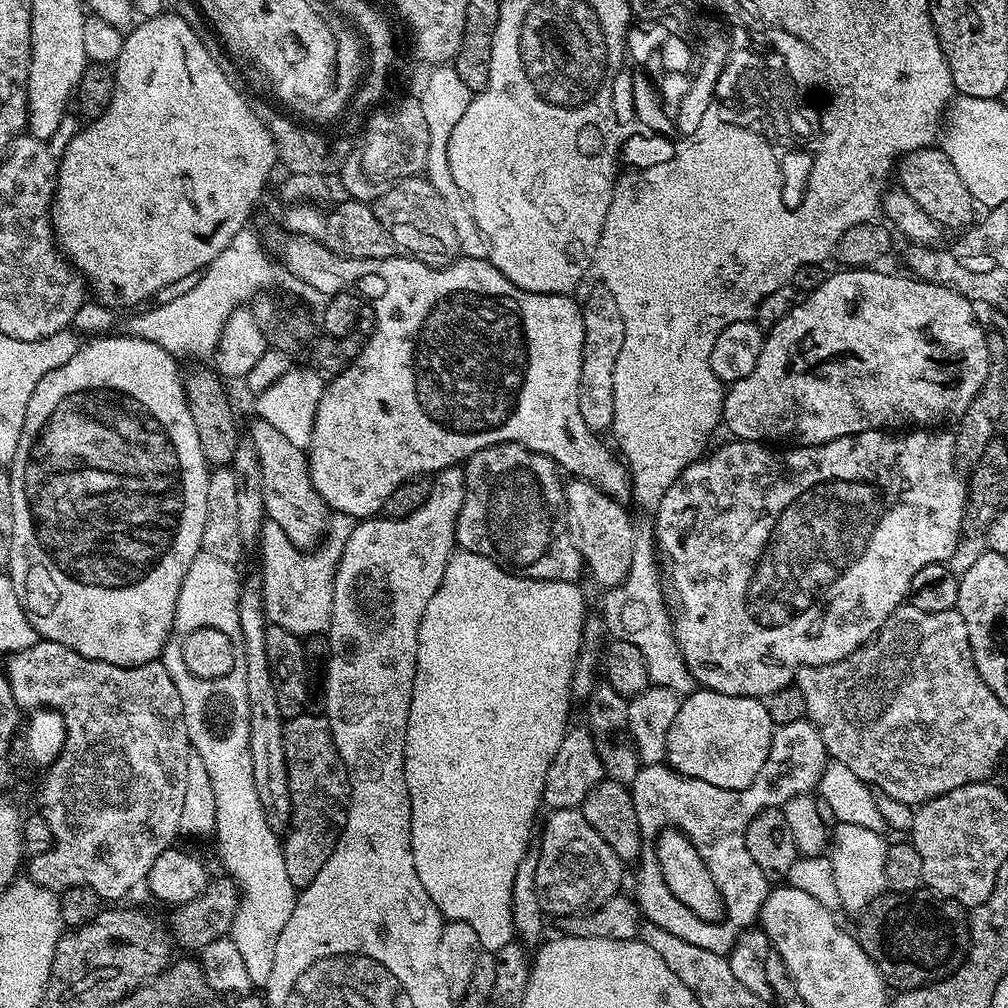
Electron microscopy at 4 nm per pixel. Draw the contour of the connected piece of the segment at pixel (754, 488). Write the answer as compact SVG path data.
M873 430L859 432L856 436L843 436L825 444L785 448L769 446L758 440L733 439L732 444L722 445L712 457L705 454L681 470L670 490L666 490L659 504L655 505L654 540L659 555L668 559L666 580L672 583L672 592L676 595L676 612L674 608L670 616L676 645L680 647L689 674L701 689L731 696L766 698L774 694L774 690L789 687L800 667L838 662L854 654L854 650L869 643L886 618L890 618L890 614L907 601L910 582L914 582L914 574L918 574L922 566L951 561L962 537L968 486L965 477L960 477L962 472L956 463L956 452L952 448L953 433L940 430L935 436L932 432L935 431L908 430L903 434L893 434L888 430Z

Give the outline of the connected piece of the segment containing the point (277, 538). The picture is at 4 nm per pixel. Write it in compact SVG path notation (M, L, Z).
M332 512L328 518L328 530L324 533L324 539L311 550L301 550L297 544L290 542L290 538L286 538L286 534L282 534L282 526L265 519L258 541L258 553L264 559L264 614L271 623L282 626L301 638L319 632L327 633L332 621L332 587L336 567L346 538L350 538L353 527L353 517Z

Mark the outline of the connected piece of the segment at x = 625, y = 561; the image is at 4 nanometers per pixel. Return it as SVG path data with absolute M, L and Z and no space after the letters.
M575 478L567 481L564 502L571 527L584 554L587 575L592 575L601 584L601 589L620 587L628 578L638 535L637 529L632 529L632 520L624 509L627 507L613 496L598 490L598 486Z

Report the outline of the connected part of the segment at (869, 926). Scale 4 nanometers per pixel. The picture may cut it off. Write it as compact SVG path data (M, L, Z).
M891 890L885 891L883 896L878 899L870 901L864 911L859 913L860 920L854 927L854 935L860 941L862 950L866 950L866 954L871 960L876 963L878 970L884 976L884 982L892 990L903 990L906 988L920 988L923 984L933 984L936 980L945 980L960 963L964 961L964 956L968 952L968 918L969 913L965 911L961 905L957 904L955 900L945 900L943 898L931 898L927 900L924 894L909 894L907 892L894 892Z

